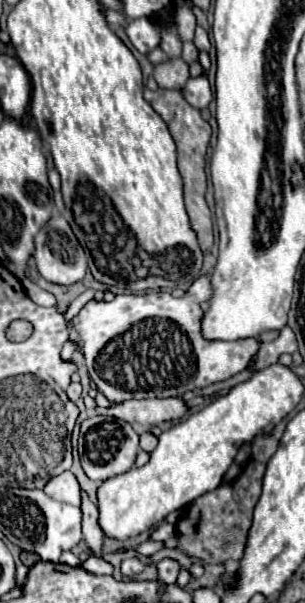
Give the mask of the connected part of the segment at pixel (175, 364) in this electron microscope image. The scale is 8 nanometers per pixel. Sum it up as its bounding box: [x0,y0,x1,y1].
[73,277,259,403]

